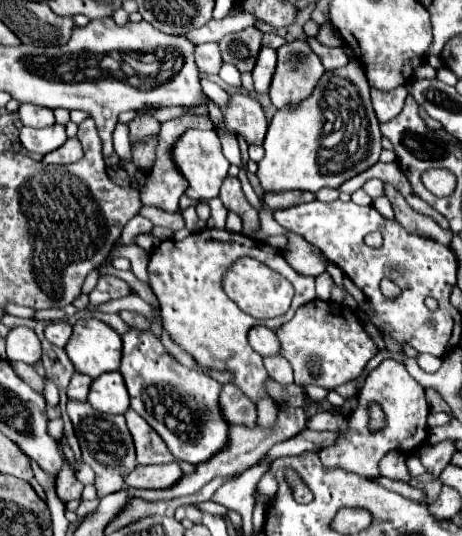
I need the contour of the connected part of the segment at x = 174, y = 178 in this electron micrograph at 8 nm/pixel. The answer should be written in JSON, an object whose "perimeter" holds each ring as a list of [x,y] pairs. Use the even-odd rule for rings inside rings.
{"perimeter":[[[185,113],[177,119],[171,119],[167,123],[161,123],[161,131],[159,131],[159,143],[157,143],[157,159],[155,159],[155,165],[141,189],[141,201],[143,205],[153,205],[153,207],[159,207],[163,211],[169,211],[169,213],[175,213],[179,209],[179,197],[185,193],[185,189],[189,187],[187,179],[181,175],[181,171],[177,169],[175,161],[171,159],[173,155],[173,145],[175,141],[179,139],[179,135],[183,135],[187,129],[215,129],[217,125],[211,121],[209,113],[205,115],[197,115],[197,113]]]}

